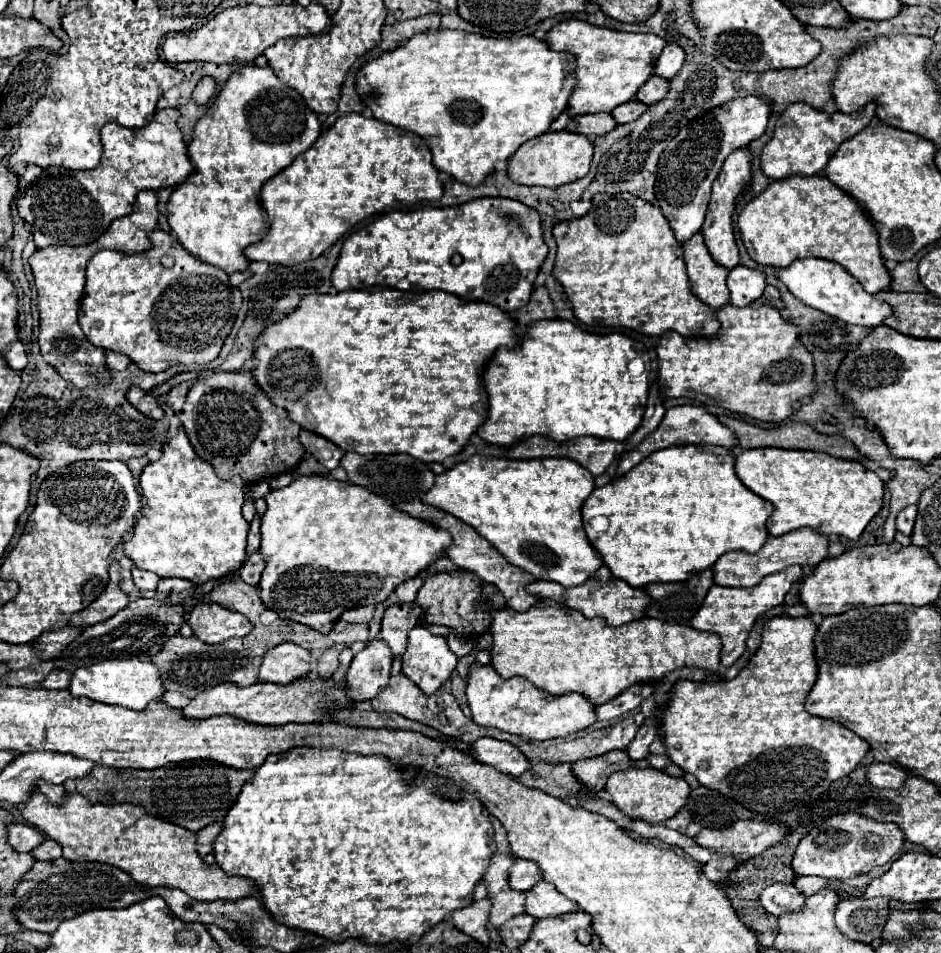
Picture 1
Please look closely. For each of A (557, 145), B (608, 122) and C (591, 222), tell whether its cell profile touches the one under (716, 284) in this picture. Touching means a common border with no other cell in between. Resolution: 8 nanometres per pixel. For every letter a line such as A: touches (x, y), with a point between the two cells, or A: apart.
A: apart
B: apart
C: touches (689, 282)

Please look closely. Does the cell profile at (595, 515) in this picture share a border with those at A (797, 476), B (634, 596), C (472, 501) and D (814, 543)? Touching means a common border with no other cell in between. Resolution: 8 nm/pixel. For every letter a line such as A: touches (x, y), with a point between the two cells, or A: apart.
A: touches (754, 492)
B: touches (621, 579)
C: touches (585, 530)
D: touches (741, 551)

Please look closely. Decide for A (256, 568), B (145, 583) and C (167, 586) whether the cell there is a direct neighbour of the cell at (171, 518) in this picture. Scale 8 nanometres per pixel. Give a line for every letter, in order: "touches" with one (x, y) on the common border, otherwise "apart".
A: touches (243, 564)
B: touches (148, 571)
C: touches (179, 577)

